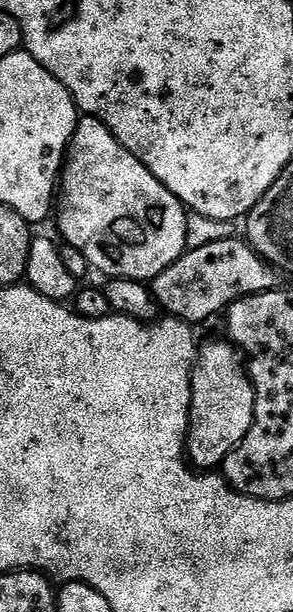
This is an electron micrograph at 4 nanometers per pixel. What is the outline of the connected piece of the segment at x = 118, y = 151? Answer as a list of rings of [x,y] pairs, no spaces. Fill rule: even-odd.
[[[89,116],[79,117],[78,127],[66,152],[62,173],[60,175],[60,193],[56,198],[56,218],[58,214],[58,230],[62,233],[61,241],[65,245],[76,248],[95,271],[106,274],[107,279],[131,278],[137,282],[153,280],[164,268],[168,268],[188,249],[186,243],[186,217],[188,211],[182,201],[128,148],[124,148],[112,136],[112,132],[100,120]]]

